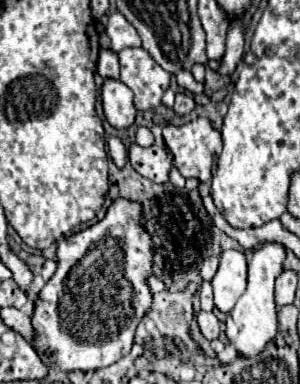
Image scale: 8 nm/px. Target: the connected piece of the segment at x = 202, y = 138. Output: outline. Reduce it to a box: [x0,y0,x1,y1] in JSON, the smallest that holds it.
[164,121,222,181]

